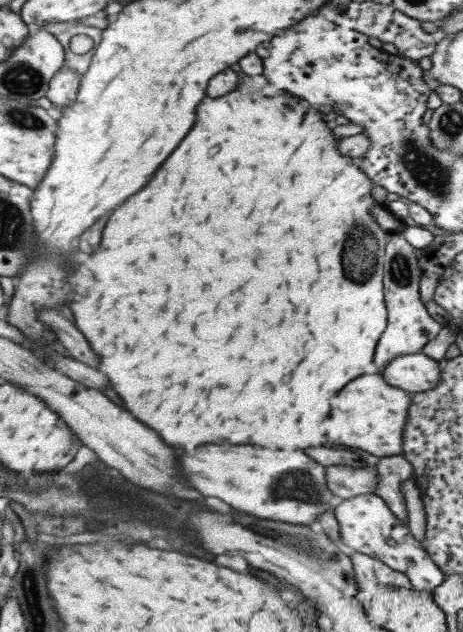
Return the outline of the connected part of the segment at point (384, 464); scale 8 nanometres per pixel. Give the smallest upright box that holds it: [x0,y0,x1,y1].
[373,455,413,525]

